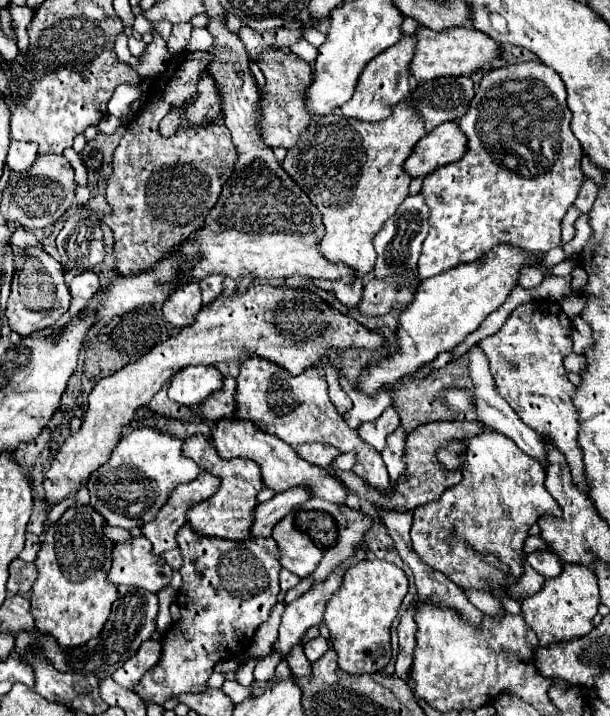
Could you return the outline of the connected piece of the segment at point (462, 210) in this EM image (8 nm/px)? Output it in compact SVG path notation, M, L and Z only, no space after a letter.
M514 64L512 66L502 66L502 68L494 68L494 70L488 70L486 76L482 76L480 84L476 86L476 96L470 104L470 110L466 112L466 116L458 122L462 132L468 136L468 150L466 154L454 162L454 164L446 164L446 168L438 168L438 172L432 172L430 176L426 176L424 180L424 186L422 186L422 194L426 196L426 204L430 206L430 234L426 238L426 250L422 248L422 256L418 260L418 274L422 278L430 278L430 276L436 276L436 274L442 274L446 272L448 268L454 268L462 262L472 262L476 258L480 258L486 250L498 246L498 244L512 244L512 246L520 246L524 250L530 250L530 252L536 252L540 254L540 260L542 256L554 248L554 246L560 246L560 222L566 214L566 210L574 204L576 196L578 196L578 190L580 190L580 184L582 184L582 168L580 168L580 160L584 156L582 148L580 148L580 142L576 140L576 136L572 134L570 130L570 120L572 120L572 112L566 104L566 86L562 82L562 78L548 66L536 66L536 72L532 70L534 64L530 64L530 70L528 72L520 72L518 74L518 80L524 80L524 82L518 82L518 90L514 90Z

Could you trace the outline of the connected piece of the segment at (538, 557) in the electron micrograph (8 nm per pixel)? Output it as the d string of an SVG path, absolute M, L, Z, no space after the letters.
M540 550L540 552L532 552L526 556L526 562L540 572L544 578L556 578L562 572L562 562L558 560L558 556L554 556L554 552L550 550Z

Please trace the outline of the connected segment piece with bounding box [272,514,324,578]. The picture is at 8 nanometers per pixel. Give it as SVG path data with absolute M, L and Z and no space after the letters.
M292 514L276 524L272 538L280 548L280 564L300 578L310 576L310 572L314 572L318 560L324 554L324 550L316 546L310 536L306 536L306 532L302 532L294 524Z

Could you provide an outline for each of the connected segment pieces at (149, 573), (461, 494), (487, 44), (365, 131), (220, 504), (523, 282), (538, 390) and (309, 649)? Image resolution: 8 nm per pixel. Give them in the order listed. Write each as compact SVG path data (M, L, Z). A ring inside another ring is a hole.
M132 538L116 544L108 580L116 586L136 586L156 594L170 586L174 572L176 570L170 568L162 556L152 554L152 544L148 538Z
M484 432L482 436L474 436L468 440L464 478L458 486L446 490L438 500L414 508L414 524L410 530L412 546L422 556L426 564L446 574L454 584L464 590L484 590L492 592L494 588L506 588L518 582L524 574L524 542L532 524L542 516L562 516L562 510L554 502L554 498L546 492L544 486L546 470L538 460L532 460L506 436L498 432ZM484 554L496 556L500 562L508 566L508 572L494 568L482 560Z
M458 26L444 32L436 32L430 28L418 28L414 34L418 44L414 50L414 60L410 64L410 74L418 82L428 82L442 76L480 76L486 66L490 66L500 56L500 44L484 32L478 32L472 26Z
M402 100L392 108L392 114L386 120L378 120L374 124L352 124L352 120L342 116L342 110L336 108L330 116L320 116L318 120L314 120L308 130L302 132L298 142L288 150L282 168L294 178L294 182L322 212L326 236L320 242L320 252L330 262L346 264L354 268L358 276L366 276L374 268L374 236L378 234L378 228L382 228L382 224L390 216L394 216L398 204L402 204L402 200L408 196L410 178L406 176L406 172L402 172L402 164L406 162L406 156L410 156L414 144L422 136L426 136L422 116L414 112L412 100Z
M204 436L186 438L184 446L182 446L182 454L186 458L192 458L200 466L200 470L212 472L212 474L220 476L220 480L222 480L218 492L212 498L190 508L190 512L186 514L188 524L204 536L216 536L216 538L226 538L226 540L254 538L254 536L250 536L250 524L254 524L254 508L258 506L256 496L262 490L262 476L260 476L258 464L250 458L232 458L232 460L220 458L218 452L214 450L214 446Z
M524 266L520 271L520 285L523 288L535 288L541 284L544 276L542 272L533 266Z
M554 300L520 304L496 334L480 340L478 346L490 362L490 374L494 376L500 396L514 408L526 426L556 444L570 466L574 484L588 492L582 450L578 448L578 408L574 408L570 400L576 386L568 380L562 366L564 356L572 354L572 320L562 312L560 304Z
M318 636L318 638L314 638L314 640L310 640L310 642L304 644L304 654L306 654L306 658L314 664L316 660L322 658L322 654L324 654L328 648L330 648L328 640L322 638L322 636Z

